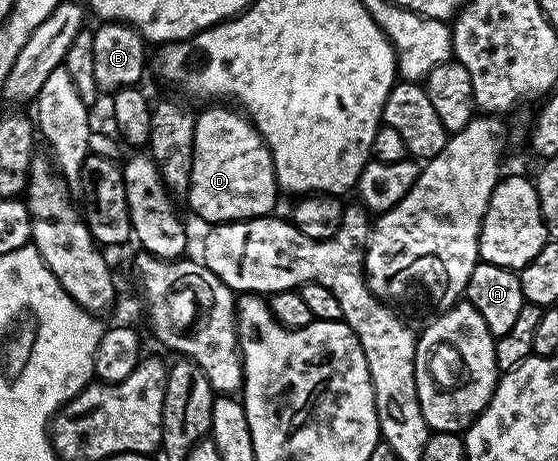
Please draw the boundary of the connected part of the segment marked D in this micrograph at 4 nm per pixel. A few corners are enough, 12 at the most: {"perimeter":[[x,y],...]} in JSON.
{"perimeter":[[195,116],[190,209],[269,217],[274,160],[250,118]]}

